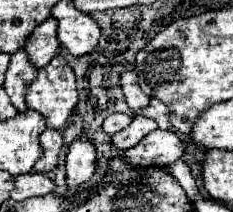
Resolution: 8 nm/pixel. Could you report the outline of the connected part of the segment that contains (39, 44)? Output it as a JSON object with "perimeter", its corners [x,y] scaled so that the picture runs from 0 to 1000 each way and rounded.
{"perimeter":[[[202,85],[176,123],[142,142],[142,160],[107,198],[107,236],[133,274],[133,292],[159,321],[185,321],[219,292],[219,274],[253,236],[253,189],[245,189],[245,94]]]}

